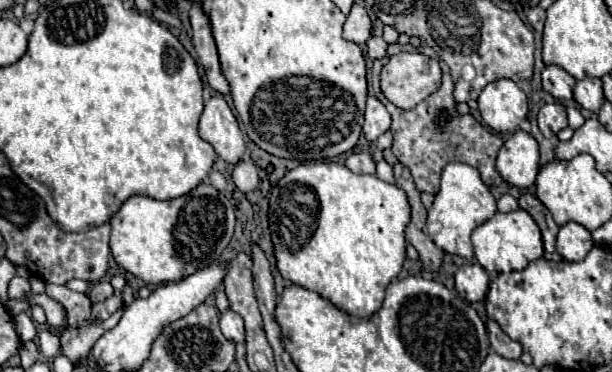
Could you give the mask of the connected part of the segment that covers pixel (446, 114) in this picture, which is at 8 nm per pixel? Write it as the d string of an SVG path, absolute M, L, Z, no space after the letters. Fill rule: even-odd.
M390 44L388 46L388 54L380 60L374 60L372 66L372 88L376 98L386 106L386 110L392 116L392 134L394 134L394 144L392 144L392 152L396 154L396 158L412 172L414 184L420 192L430 192L436 194L440 188L440 176L442 176L442 168L450 162L464 162L474 166L480 172L480 178L486 186L500 186L502 184L502 176L496 172L494 162L496 162L496 154L502 148L504 140L490 132L488 128L484 128L472 114L458 114L456 112L456 100L452 96L454 92L454 82L450 76L450 70L446 66L446 62L430 48L430 46L418 46L414 48L412 44ZM408 50L408 52L420 52L426 56L432 56L434 60L440 60L440 68L442 68L442 84L438 88L438 92L430 94L426 100L422 100L420 104L416 104L412 110L402 110L394 104L390 104L390 100L386 100L386 96L380 90L380 70L382 66L390 60L390 56Z

